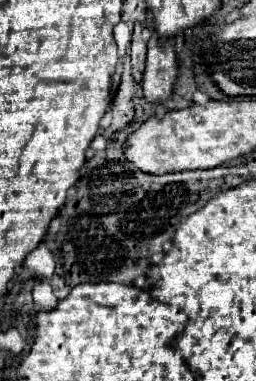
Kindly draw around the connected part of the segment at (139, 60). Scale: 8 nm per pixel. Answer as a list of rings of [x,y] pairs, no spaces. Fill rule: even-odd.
[[[135,24],[133,28],[133,42],[131,42],[131,66],[133,66],[133,78],[141,82],[143,70],[145,70],[145,54],[147,54],[147,44],[141,36],[143,26]]]

